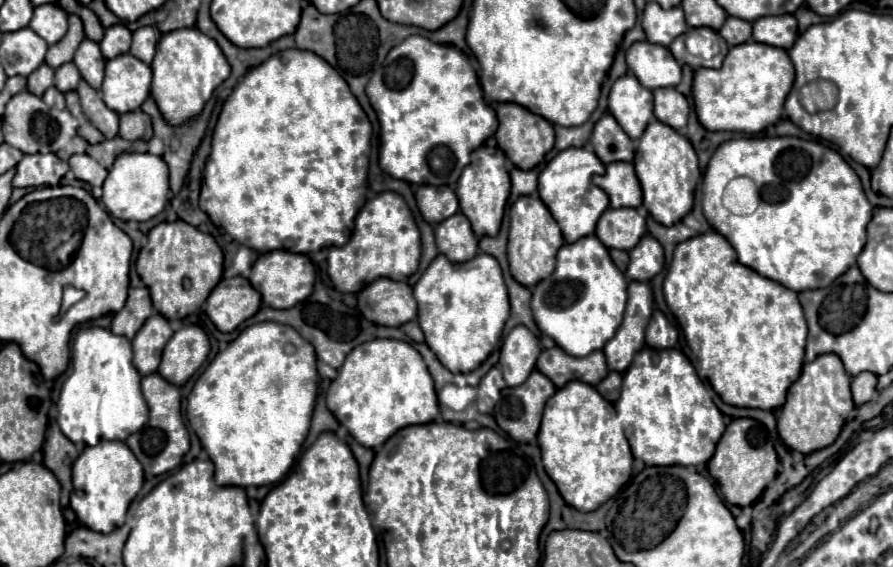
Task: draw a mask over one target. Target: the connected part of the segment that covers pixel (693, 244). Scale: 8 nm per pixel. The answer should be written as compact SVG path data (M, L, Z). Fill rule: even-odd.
M717 231L675 247L663 291L689 346L688 354L682 353L701 367L725 403L767 411L785 403L789 385L801 373L807 342L807 323L795 291L741 265L735 249Z

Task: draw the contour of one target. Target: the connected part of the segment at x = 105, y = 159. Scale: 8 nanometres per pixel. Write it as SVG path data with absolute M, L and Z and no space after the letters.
M113 137L113 139L107 139L99 145L93 145L91 147L91 157L95 157L101 165L105 165L105 169L111 167L113 159L119 155L119 153L125 153L125 151L135 151L135 153L145 153L147 151L147 141L125 141L123 137Z

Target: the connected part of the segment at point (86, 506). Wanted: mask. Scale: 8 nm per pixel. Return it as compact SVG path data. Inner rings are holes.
M99 441L99 445L87 447L73 463L71 509L85 527L111 533L125 523L127 509L141 492L143 483L153 477L144 473L141 463L123 441Z

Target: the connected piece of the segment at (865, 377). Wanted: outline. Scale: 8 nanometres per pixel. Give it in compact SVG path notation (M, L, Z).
M865 371L865 373L855 375L853 381L851 381L855 405L863 405L863 403L871 401L871 397L875 395L875 387L877 387L877 375L875 373Z

